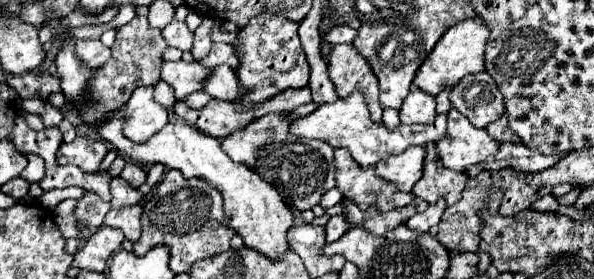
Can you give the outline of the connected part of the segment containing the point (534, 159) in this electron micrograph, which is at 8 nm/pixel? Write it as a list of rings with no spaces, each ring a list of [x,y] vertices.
[[[501,144],[495,156],[489,156],[481,164],[475,164],[465,170],[467,176],[477,176],[481,170],[501,170],[501,168],[517,168],[521,172],[541,172],[553,166],[559,156],[541,156],[541,152],[533,152],[523,144]]]

